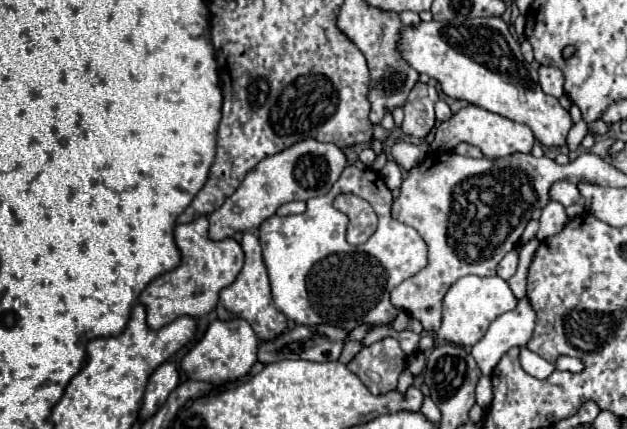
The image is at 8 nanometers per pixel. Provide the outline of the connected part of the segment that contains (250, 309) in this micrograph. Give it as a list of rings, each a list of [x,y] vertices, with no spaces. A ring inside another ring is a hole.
[[[251,231],[243,233],[241,247],[243,247],[243,253],[245,253],[245,265],[243,265],[241,273],[237,275],[237,279],[227,289],[223,289],[219,293],[219,315],[221,315],[221,319],[227,319],[229,315],[243,317],[245,321],[249,321],[249,325],[253,327],[257,337],[267,341],[267,339],[273,339],[273,337],[283,333],[283,329],[287,327],[287,319],[277,307],[271,305],[273,299],[271,299],[267,269],[263,265],[263,257],[261,257],[259,237],[255,233],[251,233]]]

